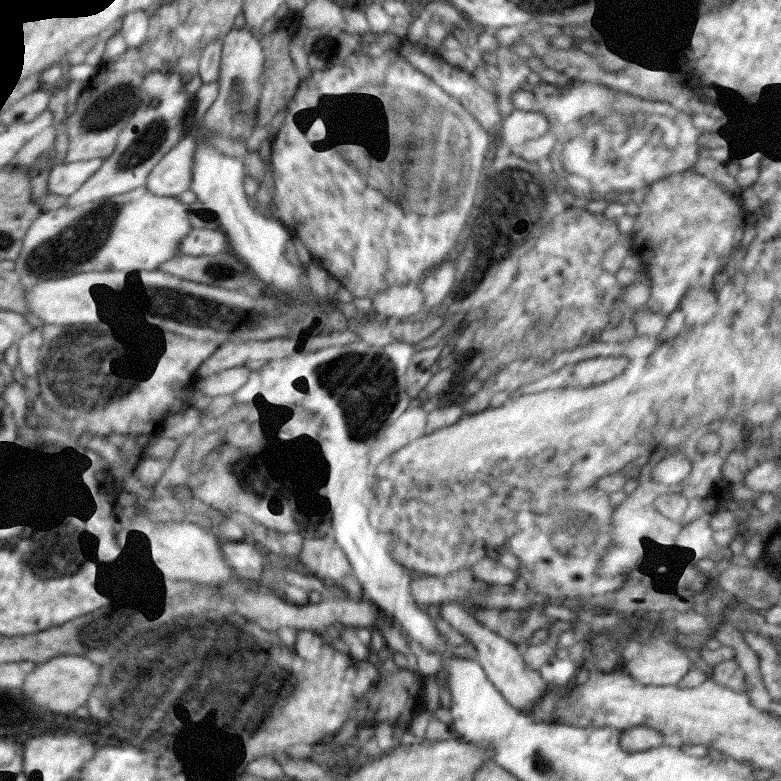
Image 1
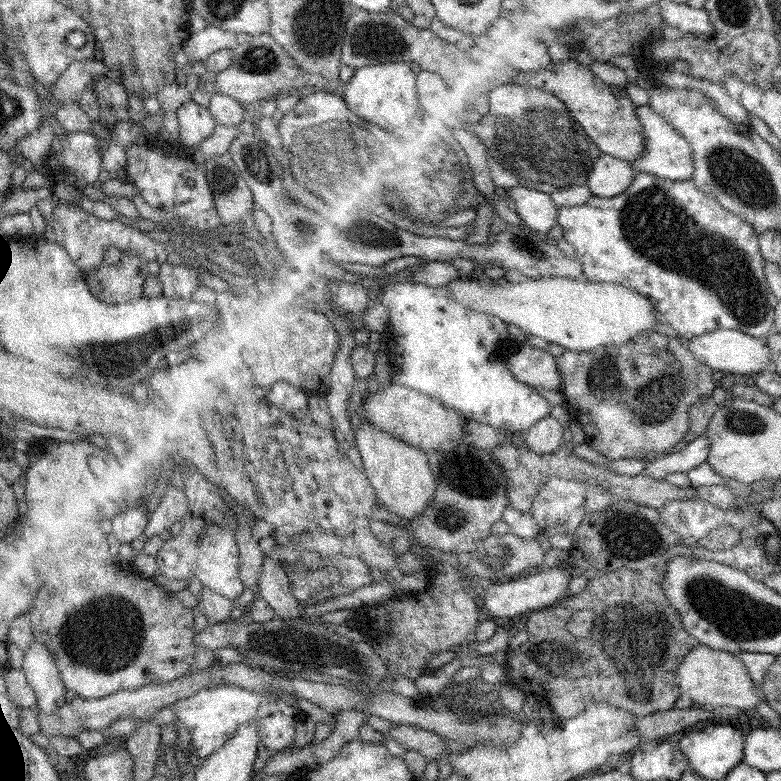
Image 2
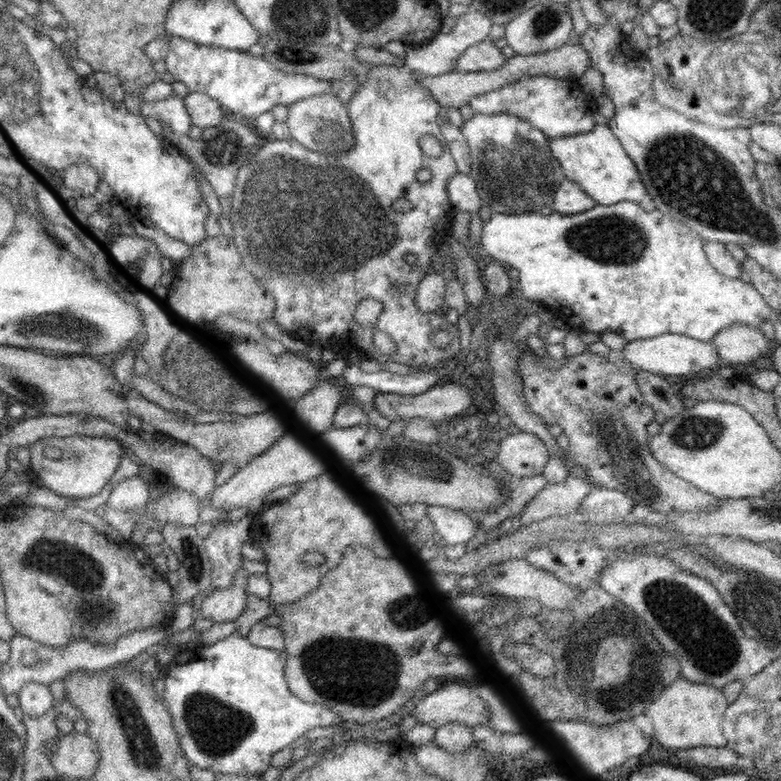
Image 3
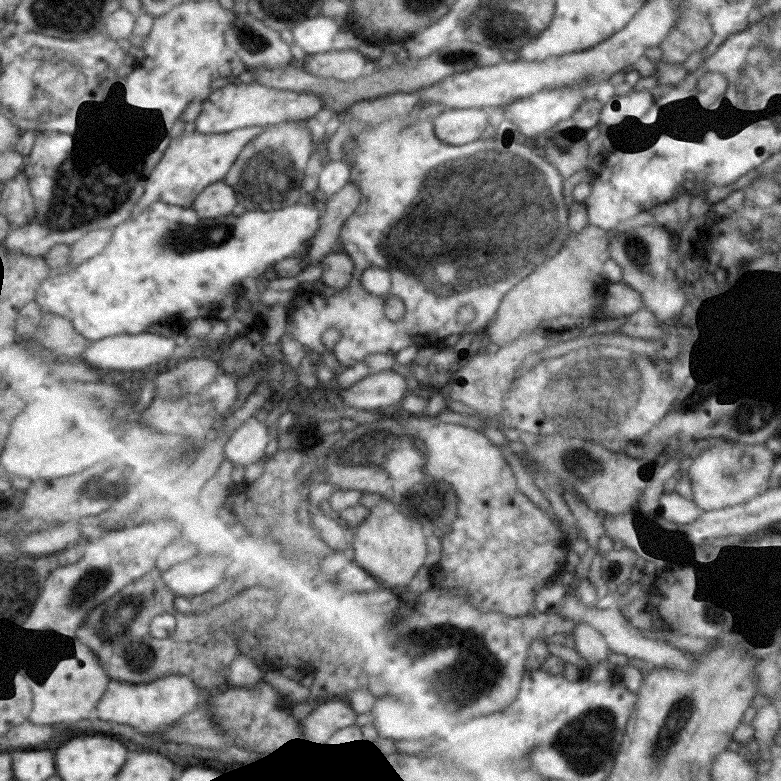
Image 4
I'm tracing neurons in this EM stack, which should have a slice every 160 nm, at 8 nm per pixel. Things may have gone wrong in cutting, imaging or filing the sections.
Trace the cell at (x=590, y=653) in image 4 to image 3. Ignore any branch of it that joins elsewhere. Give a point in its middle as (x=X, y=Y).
(x=220, y=605)

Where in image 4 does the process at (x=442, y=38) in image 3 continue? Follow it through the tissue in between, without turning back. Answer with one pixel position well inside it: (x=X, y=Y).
(x=315, y=36)

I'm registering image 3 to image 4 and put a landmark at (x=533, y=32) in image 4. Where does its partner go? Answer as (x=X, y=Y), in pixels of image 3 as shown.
(x=249, y=30)

